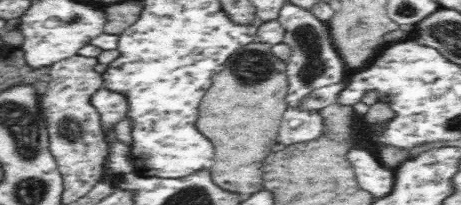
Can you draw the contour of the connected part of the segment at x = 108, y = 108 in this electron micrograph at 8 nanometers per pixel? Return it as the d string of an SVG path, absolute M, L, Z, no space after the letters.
M104 86L92 96L91 102L100 112L104 130L109 130L123 116L127 115L128 103L126 102L126 95L120 94L120 92L112 92Z

